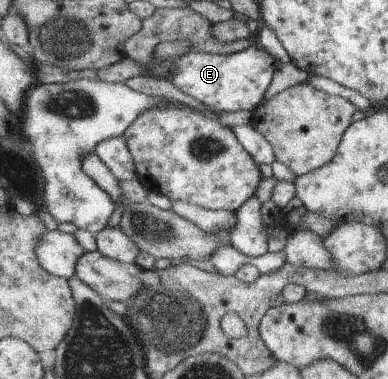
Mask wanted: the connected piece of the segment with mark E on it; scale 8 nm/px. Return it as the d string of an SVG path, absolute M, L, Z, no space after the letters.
M252 44L244 51L229 54L210 52L178 56L171 63L169 79L182 92L216 111L254 111L272 85L277 62L264 48Z

